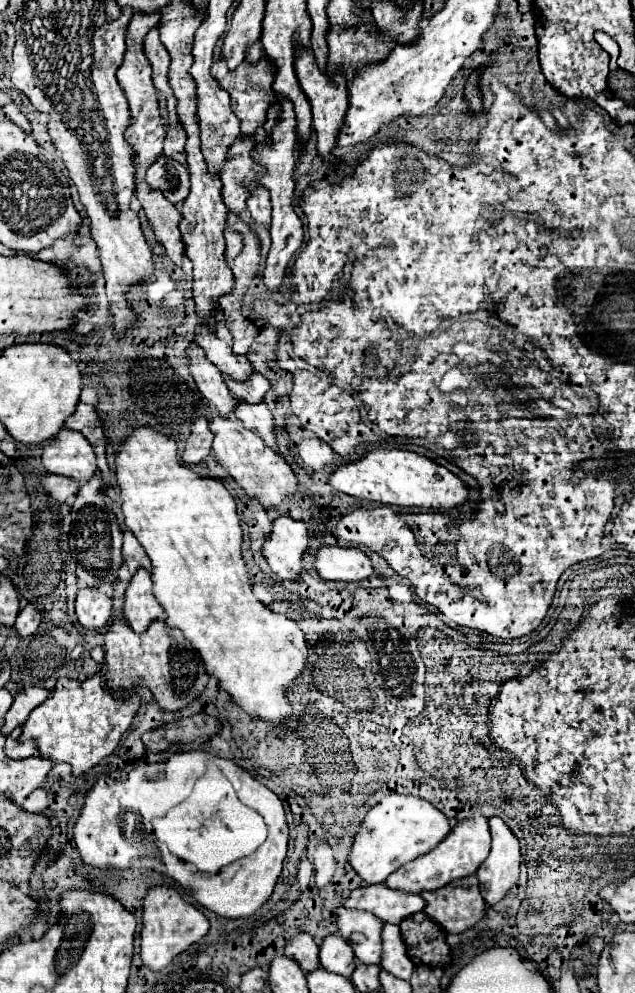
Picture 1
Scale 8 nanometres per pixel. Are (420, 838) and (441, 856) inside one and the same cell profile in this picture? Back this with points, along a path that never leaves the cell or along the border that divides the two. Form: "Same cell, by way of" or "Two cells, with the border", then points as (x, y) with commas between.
Two cells, with the border (396, 870), (403, 864), (415, 860), (417, 856), (422, 856), (435, 849), (435, 846), (441, 840), (444, 840), (445, 836), (448, 836), (453, 824)

